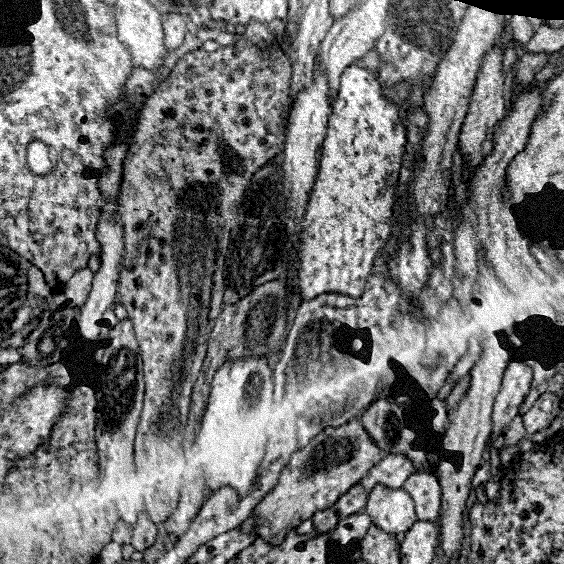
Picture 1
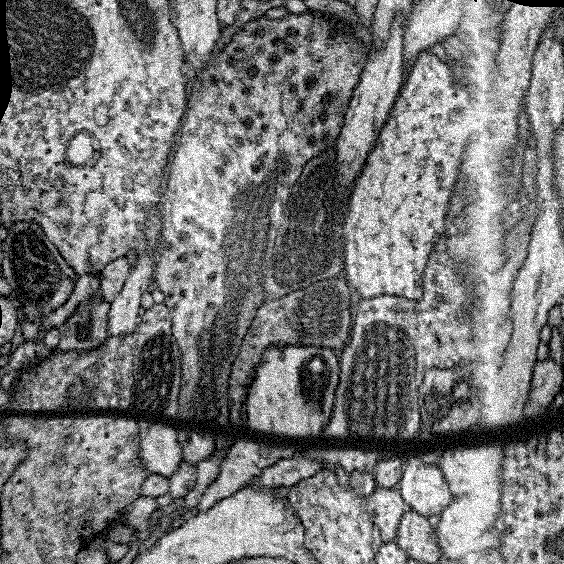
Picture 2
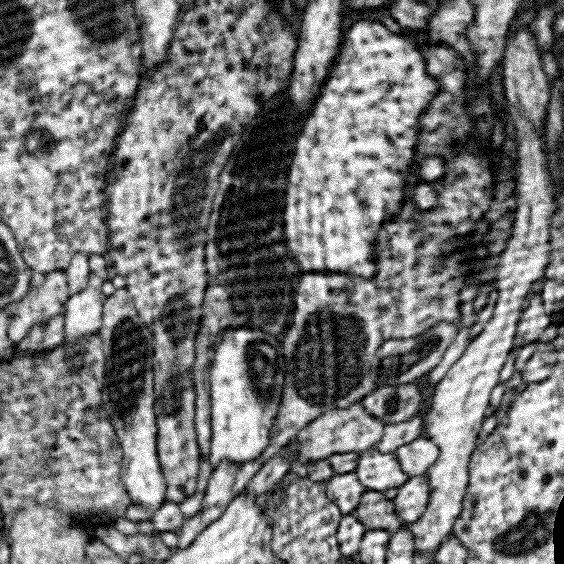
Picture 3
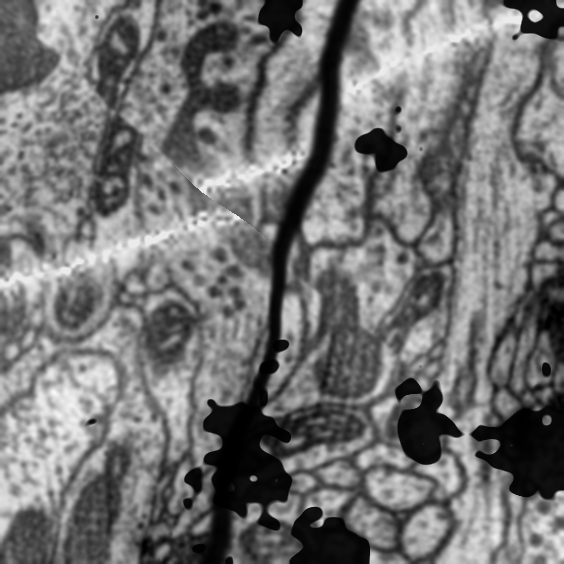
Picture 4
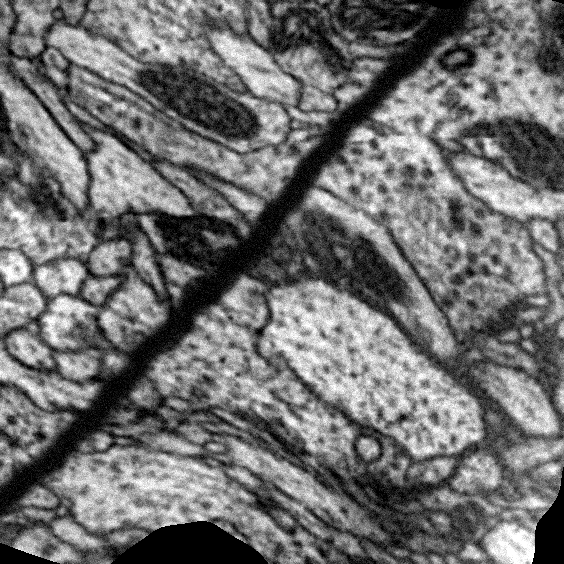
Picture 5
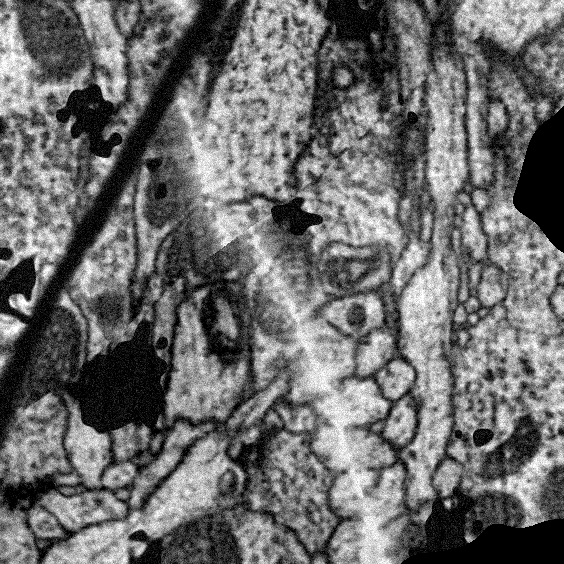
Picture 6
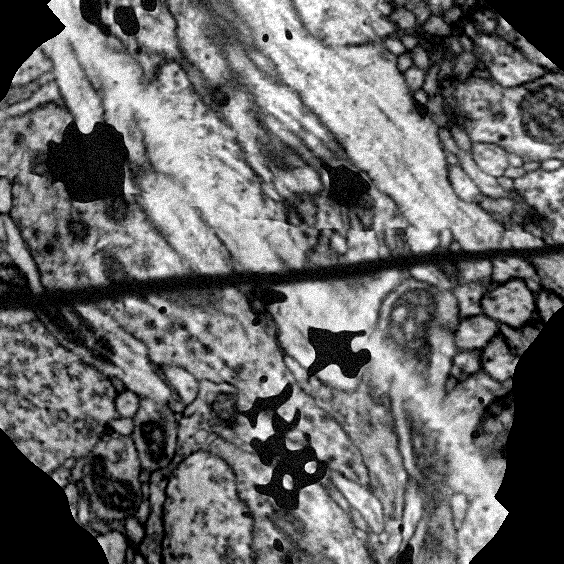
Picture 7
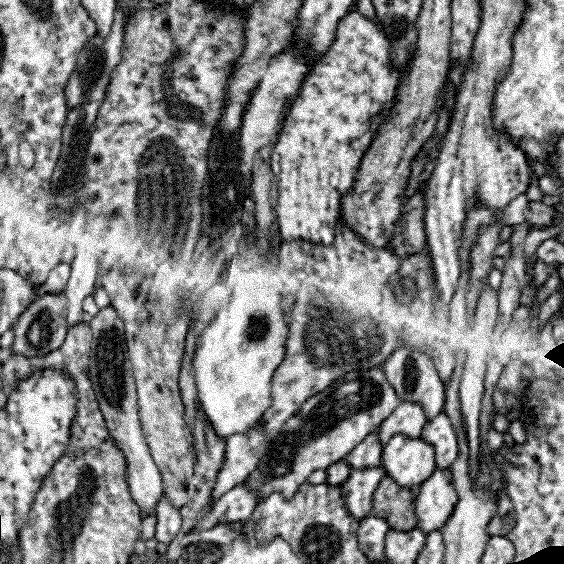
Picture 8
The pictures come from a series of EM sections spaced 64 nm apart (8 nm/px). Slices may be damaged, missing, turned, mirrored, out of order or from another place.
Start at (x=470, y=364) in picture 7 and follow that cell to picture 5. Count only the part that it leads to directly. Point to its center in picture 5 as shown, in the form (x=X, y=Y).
(x=109, y=258)

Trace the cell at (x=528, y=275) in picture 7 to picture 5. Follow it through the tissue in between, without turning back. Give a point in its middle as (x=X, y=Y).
(x=82, y=366)

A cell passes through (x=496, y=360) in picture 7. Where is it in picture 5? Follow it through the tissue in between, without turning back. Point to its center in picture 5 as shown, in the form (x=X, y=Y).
(x=66, y=276)

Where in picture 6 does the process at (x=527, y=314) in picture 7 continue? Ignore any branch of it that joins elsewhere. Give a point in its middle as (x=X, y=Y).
(x=357, y=403)

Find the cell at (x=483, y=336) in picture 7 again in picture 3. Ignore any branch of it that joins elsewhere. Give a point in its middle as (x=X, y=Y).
(x=345, y=463)

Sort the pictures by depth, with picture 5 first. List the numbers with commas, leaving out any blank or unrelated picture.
5, 6, 3, 2, 1, 8, 4, 7

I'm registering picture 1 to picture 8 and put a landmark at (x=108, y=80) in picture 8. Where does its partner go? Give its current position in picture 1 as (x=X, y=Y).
(x=149, y=107)

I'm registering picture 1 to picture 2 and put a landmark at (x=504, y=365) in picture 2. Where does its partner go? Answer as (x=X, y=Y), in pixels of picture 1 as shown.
(x=480, y=362)

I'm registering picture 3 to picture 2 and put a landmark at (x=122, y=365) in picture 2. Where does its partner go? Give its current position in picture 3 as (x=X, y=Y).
(x=92, y=353)

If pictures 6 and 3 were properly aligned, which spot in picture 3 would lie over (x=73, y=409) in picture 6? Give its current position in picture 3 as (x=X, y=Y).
(x=126, y=444)

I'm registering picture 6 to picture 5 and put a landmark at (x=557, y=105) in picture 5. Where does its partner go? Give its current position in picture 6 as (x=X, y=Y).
(x=1, y=27)

